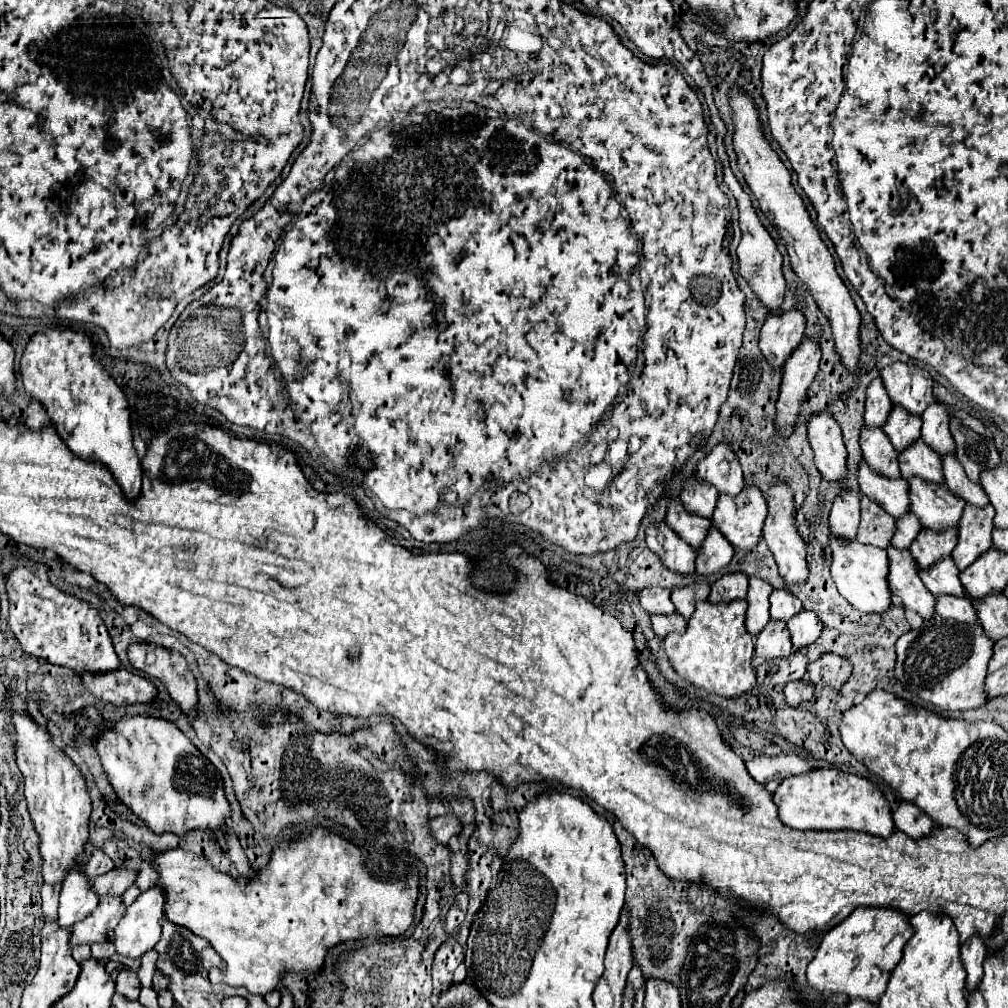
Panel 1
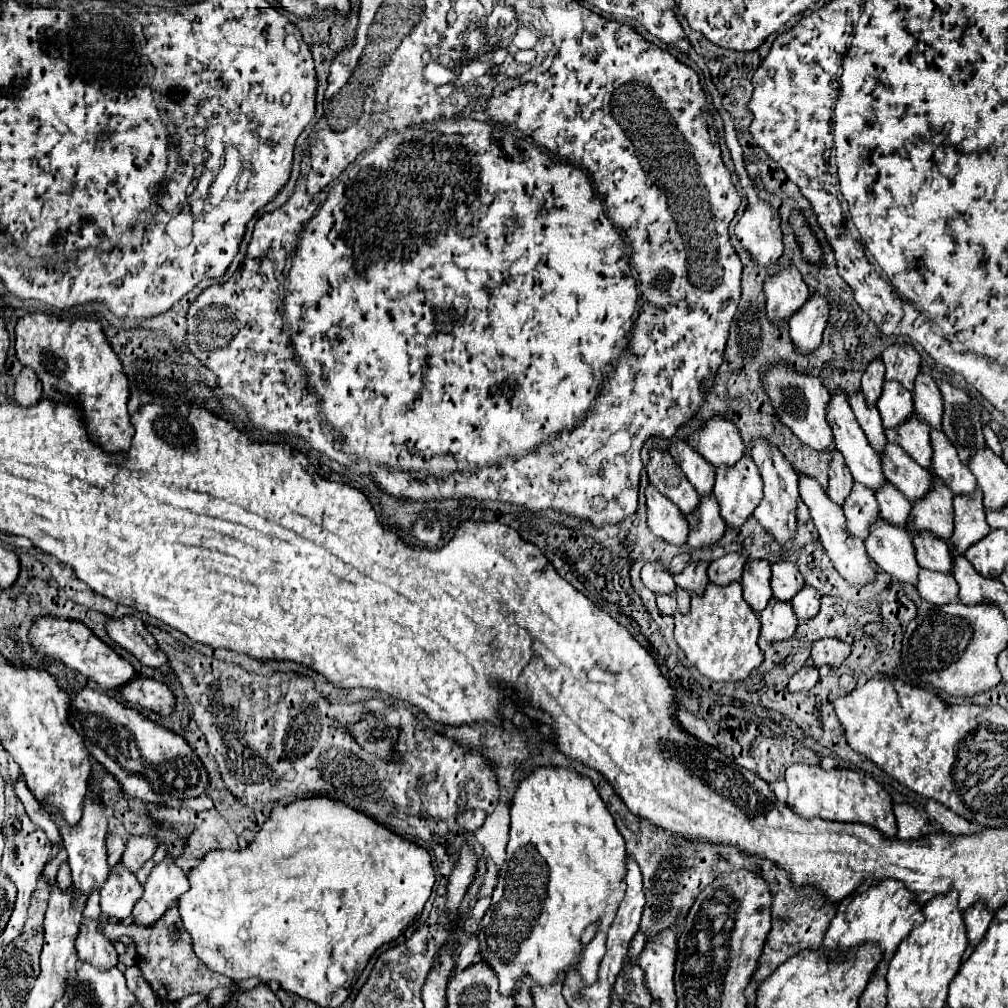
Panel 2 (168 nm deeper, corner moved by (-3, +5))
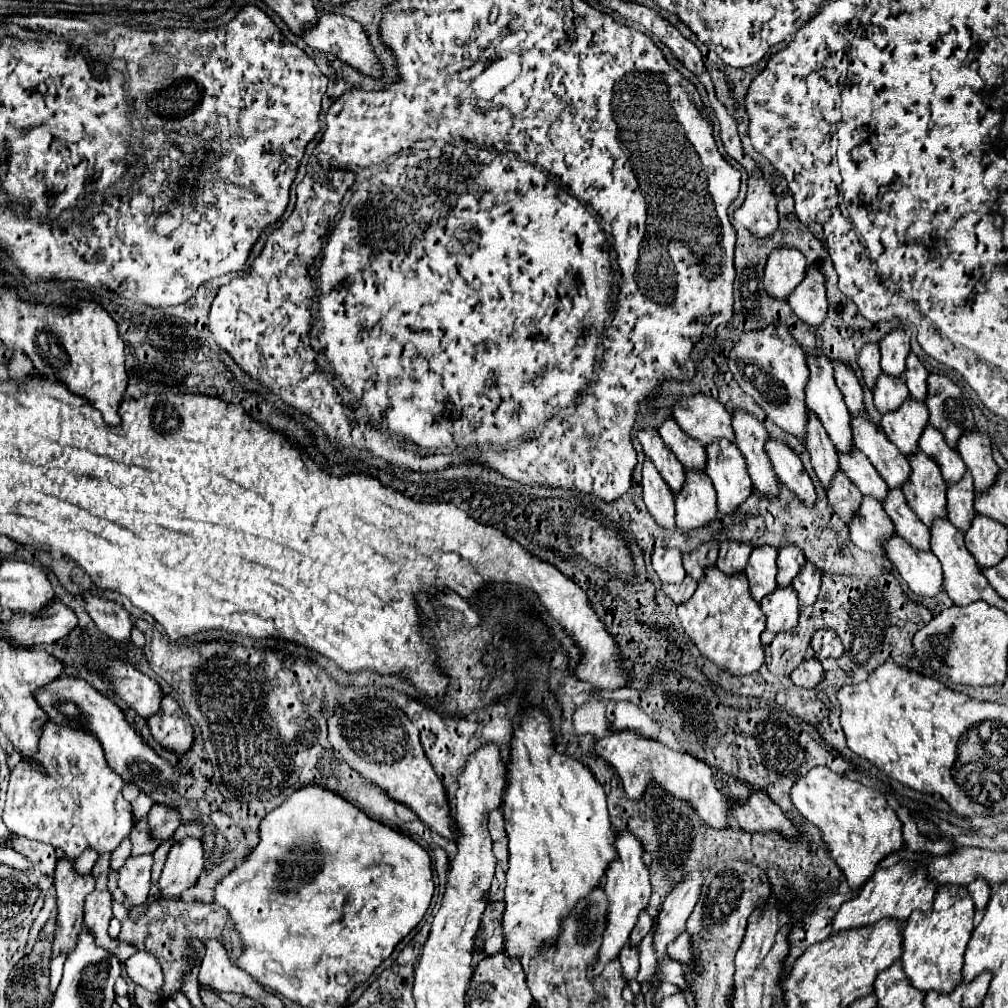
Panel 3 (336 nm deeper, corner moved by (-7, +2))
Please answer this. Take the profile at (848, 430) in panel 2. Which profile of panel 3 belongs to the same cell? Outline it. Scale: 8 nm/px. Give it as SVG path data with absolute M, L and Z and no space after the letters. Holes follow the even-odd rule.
M807 353L805 357L807 357L807 365L809 365L809 381L805 385L805 405L809 405L809 409L817 413L817 417L823 423L825 431L829 433L833 445L839 451L849 451L849 449L853 449L853 435L851 435L851 425L849 425L849 411L845 407L845 401L841 397L841 391L835 385L831 361L825 355L809 355Z

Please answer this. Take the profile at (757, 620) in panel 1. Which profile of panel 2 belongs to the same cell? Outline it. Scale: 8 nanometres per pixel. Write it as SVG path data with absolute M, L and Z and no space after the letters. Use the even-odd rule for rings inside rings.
M767 560L747 562L743 568L743 576L741 576L743 598L755 614L759 614L771 600L769 578L771 578L771 566Z

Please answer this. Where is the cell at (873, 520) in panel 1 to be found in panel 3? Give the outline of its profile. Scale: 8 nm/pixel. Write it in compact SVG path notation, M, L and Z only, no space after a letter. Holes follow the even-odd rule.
M837 471L837 477L833 477L833 485L829 485L829 489L825 489L829 505L833 507L833 511L845 521L849 523L851 517L859 511L861 505L861 491L845 477L845 473Z

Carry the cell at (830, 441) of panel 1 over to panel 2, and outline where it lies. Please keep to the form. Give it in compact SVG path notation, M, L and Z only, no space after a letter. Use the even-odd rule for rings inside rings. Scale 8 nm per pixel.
M777 366L777 368L769 370L769 374L765 376L765 386L767 386L767 394L777 410L779 420L785 426L789 426L791 432L803 444L809 444L813 450L819 450L819 452L827 452L829 446L833 446L833 428L825 420L831 394L815 376L797 374L785 366Z

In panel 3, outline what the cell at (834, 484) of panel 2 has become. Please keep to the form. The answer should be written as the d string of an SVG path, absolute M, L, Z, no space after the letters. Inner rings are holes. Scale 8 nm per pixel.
M809 411L809 433L805 433L803 445L811 457L811 465L817 473L819 481L823 483L823 487L829 487L835 471L839 471L837 451L813 411Z

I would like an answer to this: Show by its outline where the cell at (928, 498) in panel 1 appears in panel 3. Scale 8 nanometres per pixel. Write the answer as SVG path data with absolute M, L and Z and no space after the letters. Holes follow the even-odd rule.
M867 413L851 415L853 425L853 445L863 451L877 473L885 479L889 487L903 487L911 467L905 455L885 437L881 427L873 425Z

